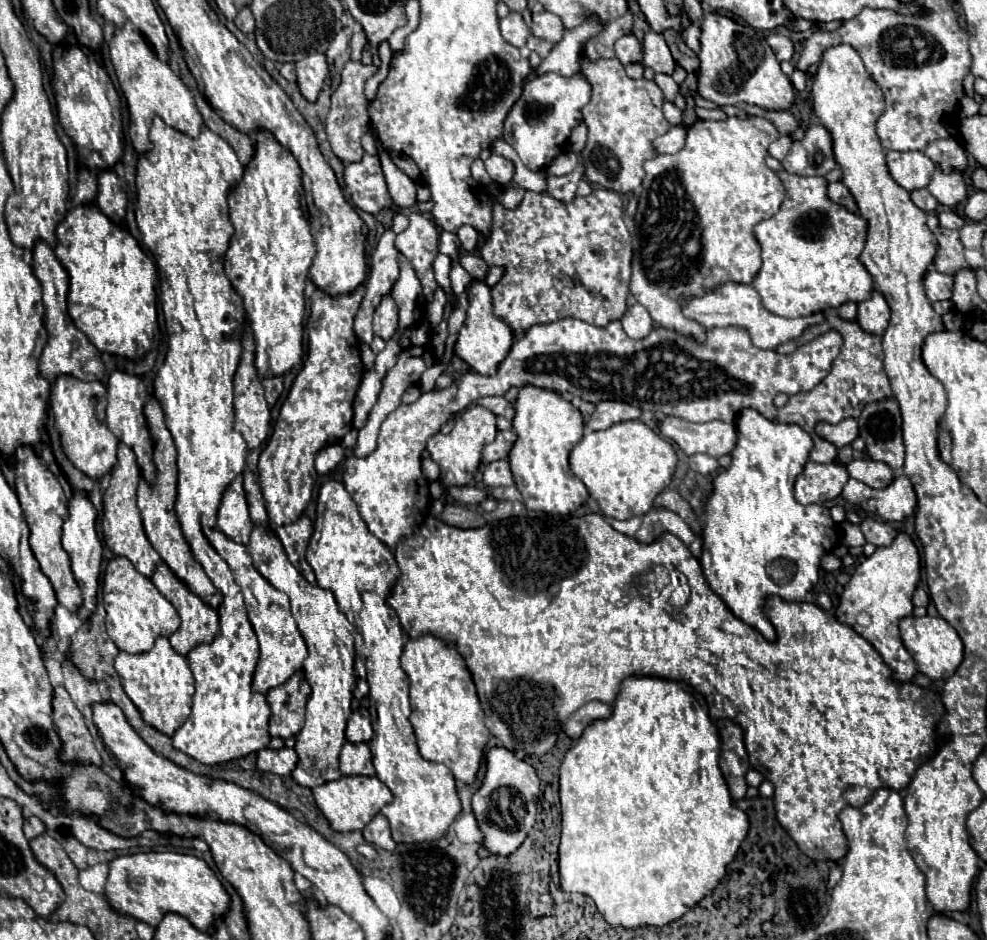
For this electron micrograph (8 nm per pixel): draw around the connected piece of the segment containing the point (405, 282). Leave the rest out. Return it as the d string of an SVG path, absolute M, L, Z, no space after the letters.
M399 256L399 268L401 268L401 276L391 290L391 296L397 302L399 328L403 330L403 328L413 326L417 322L417 302L419 302L421 284L415 276L413 266L409 264L409 260L405 256Z

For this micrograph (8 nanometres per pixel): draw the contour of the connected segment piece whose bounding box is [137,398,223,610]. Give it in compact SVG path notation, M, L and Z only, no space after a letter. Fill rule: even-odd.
M151 398L145 406L145 418L147 418L147 424L149 424L149 430L151 430L151 436L155 440L155 466L157 466L157 478L155 478L155 484L153 488L141 480L139 482L139 488L137 488L137 502L139 502L139 510L141 510L141 518L143 518L143 528L145 528L145 534L151 542L151 546L159 552L161 560L171 568L171 572L183 580L189 590L199 596L205 604L209 604L211 608L219 608L223 598L221 598L221 592L213 586L213 582L209 580L209 576L205 574L205 570L201 570L201 564L193 558L191 550L189 550L189 544L181 532L181 526L179 526L179 520L175 516L175 498L177 498L177 450L175 450L175 444L173 444L173 438L171 438L171 432L167 430L165 426L165 418L163 418L163 410L159 406L159 402L155 398Z

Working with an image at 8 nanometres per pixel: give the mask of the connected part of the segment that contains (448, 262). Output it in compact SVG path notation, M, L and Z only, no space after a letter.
M437 254L435 262L433 262L433 270L435 270L435 278L437 278L439 286L443 286L447 290L447 294L451 292L451 282L449 282L451 266L453 266L453 258L449 258L445 254Z

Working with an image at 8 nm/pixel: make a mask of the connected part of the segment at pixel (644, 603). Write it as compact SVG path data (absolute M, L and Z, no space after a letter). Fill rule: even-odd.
M587 514L587 516L535 516L535 518L507 518L507 520L497 520L493 524L485 524L481 528L457 528L449 526L433 516L429 516L419 534L411 538L401 538L397 548L395 548L395 560L401 570L401 576L391 588L391 594L387 598L387 604L401 614L401 622L409 622L411 630L417 632L419 636L437 636L441 640L447 640L457 648L457 652L463 656L473 682L477 686L477 694L481 700L481 706L485 710L485 722L487 728L491 730L493 736L501 740L501 744L513 752L525 750L527 754L545 754L553 748L557 734L563 730L565 720L583 704L599 700L605 704L611 704L619 692L619 682L625 676L631 674L643 674L643 676L657 676L657 678L667 678L675 682L687 682L691 684L697 692L701 692L705 698L713 698L713 706L709 706L711 718L733 718L737 726L743 728L743 738L745 738L745 748L749 754L749 764L757 772L761 772L775 788L775 812L779 824L787 830L787 834L797 842L798 848L809 858L815 861L841 860L847 852L847 840L841 830L841 822L837 814L845 806L863 806L869 802L873 792L877 788L893 788L901 790L905 788L915 770L925 764L929 754L933 756L937 752L939 740L933 736L935 724L943 716L943 704L939 696L929 690L921 688L915 684L895 684L891 680L891 670L885 666L877 650L861 638L851 626L841 624L835 620L835 616L827 614L815 604L809 602L787 602L781 600L779 596L769 596L763 604L763 610L767 610L769 622L775 626L777 640L769 642L763 638L761 632L757 632L749 624L741 624L733 613L729 610L723 600L713 596L713 591L709 588L699 560L691 554L689 548L673 534L663 532L657 540L651 544L643 544L627 534L617 532L613 526L605 522L601 514ZM673 564L679 572L683 572L689 580L691 594L687 606L669 606L667 602L657 602L647 598L647 590L641 586L641 578L649 572L653 572L657 588L665 586L669 576L665 566Z

